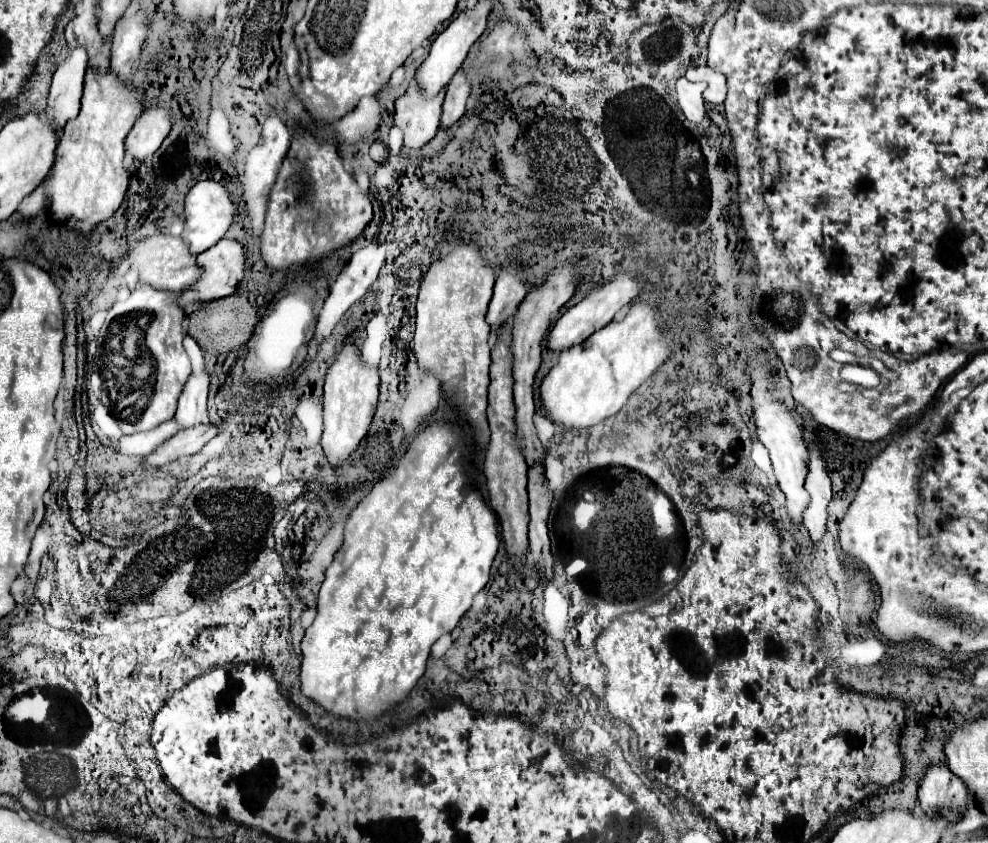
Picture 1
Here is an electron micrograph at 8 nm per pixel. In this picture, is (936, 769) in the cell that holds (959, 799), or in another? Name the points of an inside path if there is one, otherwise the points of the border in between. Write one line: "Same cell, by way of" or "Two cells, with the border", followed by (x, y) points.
Same cell, by way of (960, 791), (948, 793)

